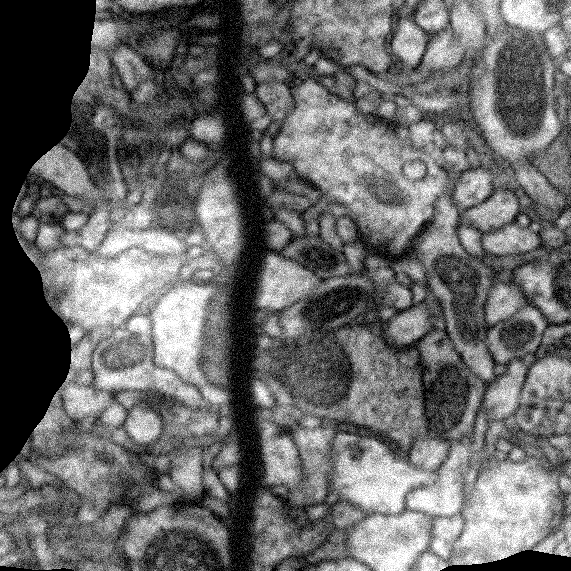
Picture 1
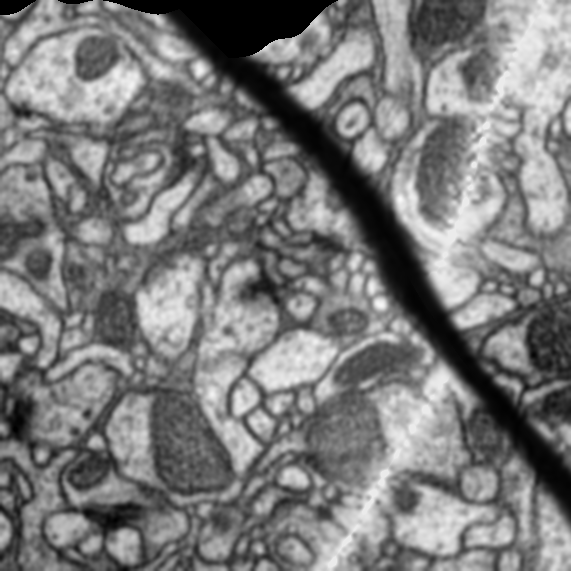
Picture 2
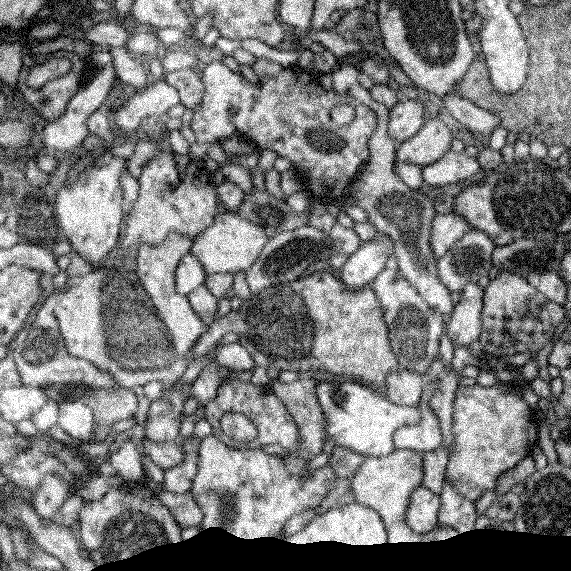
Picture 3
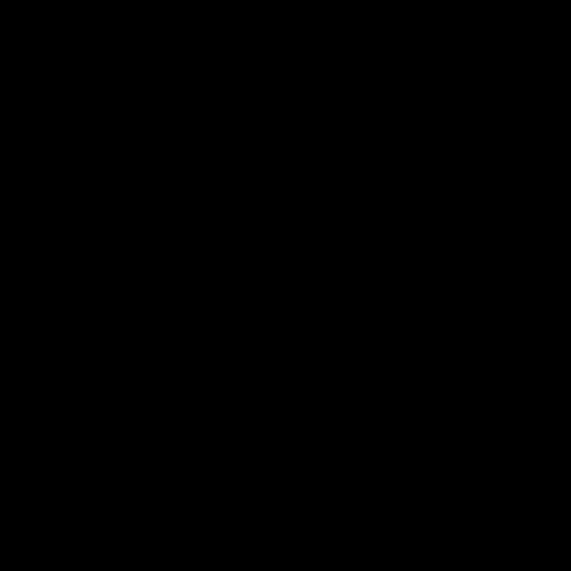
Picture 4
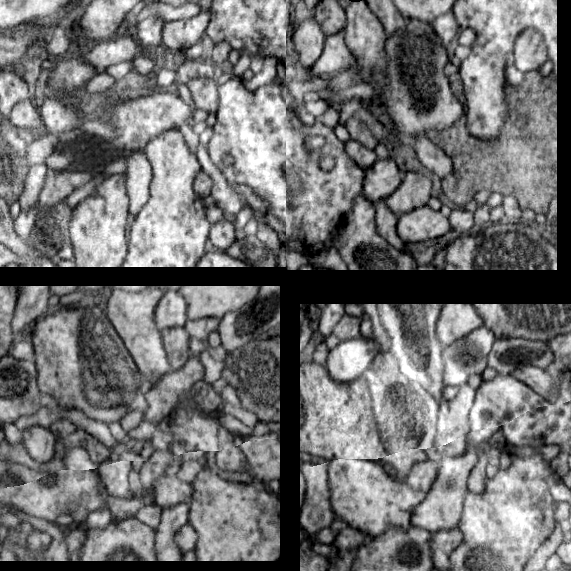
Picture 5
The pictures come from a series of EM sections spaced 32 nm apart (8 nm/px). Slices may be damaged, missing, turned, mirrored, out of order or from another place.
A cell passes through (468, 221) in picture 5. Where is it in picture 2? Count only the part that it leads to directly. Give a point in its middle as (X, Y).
(529, 297)

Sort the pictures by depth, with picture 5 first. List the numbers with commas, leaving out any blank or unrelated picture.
5, 1, 3, 2

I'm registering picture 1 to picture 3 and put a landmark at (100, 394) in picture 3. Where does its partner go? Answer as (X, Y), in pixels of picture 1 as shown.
(178, 406)

